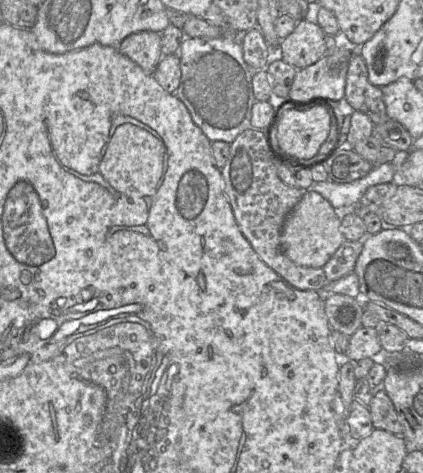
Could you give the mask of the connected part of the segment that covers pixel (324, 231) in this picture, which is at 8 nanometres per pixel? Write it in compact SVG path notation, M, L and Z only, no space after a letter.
M308 189L287 215L280 236L282 252L294 263L322 268L346 240L341 232L341 212L318 192Z

